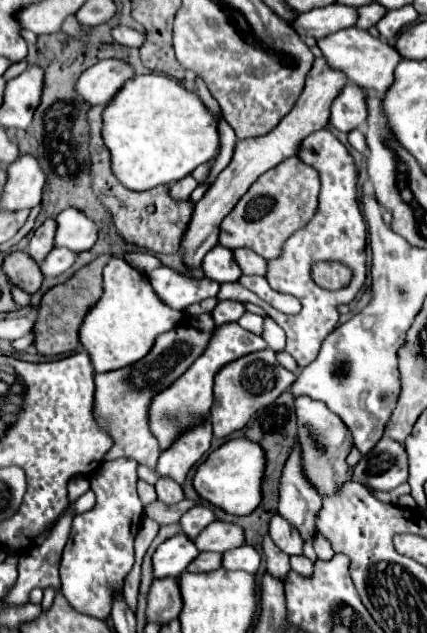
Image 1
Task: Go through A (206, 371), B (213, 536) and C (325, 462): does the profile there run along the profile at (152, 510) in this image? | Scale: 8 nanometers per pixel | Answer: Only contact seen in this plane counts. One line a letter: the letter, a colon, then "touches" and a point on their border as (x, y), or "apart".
A: apart
B: apart
C: apart

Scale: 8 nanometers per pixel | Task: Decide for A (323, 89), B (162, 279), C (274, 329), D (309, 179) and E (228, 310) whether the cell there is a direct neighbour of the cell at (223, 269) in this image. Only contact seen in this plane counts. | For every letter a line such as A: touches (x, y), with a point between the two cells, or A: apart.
A: touches (207, 252)
B: touches (212, 279)
C: apart
D: touches (225, 246)
E: apart

